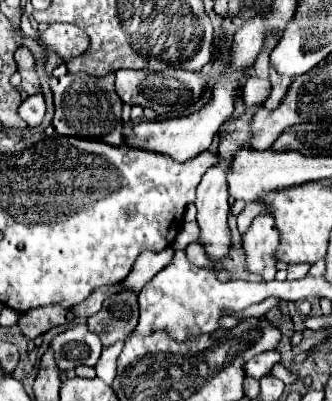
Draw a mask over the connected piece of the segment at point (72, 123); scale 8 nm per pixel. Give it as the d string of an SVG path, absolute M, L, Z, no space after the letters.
M83 73L51 77L51 89L55 97L55 117L53 123L45 129L45 133L95 139L109 145L123 145L123 121L121 121L123 101L117 97L113 81L115 81L113 73L109 73L107 77L91 77Z

